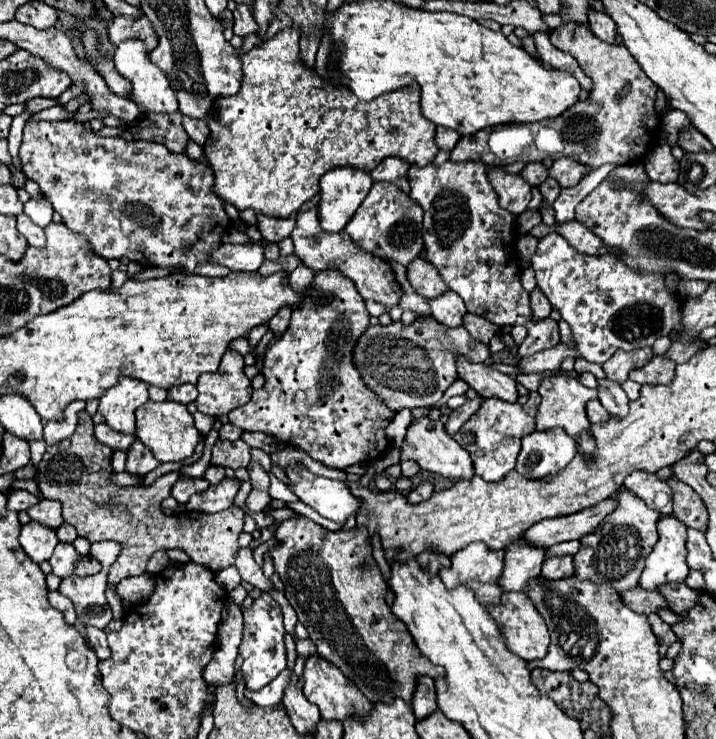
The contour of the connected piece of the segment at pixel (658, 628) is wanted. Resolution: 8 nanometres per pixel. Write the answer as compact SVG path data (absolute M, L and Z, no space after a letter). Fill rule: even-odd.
M650 614L648 616L648 624L652 626L652 632L656 634L656 638L660 642L660 658L666 658L666 650L676 640L676 634L674 634L672 626L666 624L658 614Z

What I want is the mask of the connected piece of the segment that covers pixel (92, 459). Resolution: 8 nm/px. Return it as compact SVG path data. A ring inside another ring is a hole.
M86 412L78 414L76 432L68 438L68 442L60 444L56 450L58 456L66 458L42 458L38 466L38 488L42 496L62 502L62 516L68 524L72 524L78 530L78 536L84 536L90 542L118 540L122 544L122 554L110 568L106 590L106 598L112 608L114 620L122 618L122 602L120 598L116 598L114 586L122 578L144 574L148 558L158 550L180 548L186 554L190 554L192 562L202 564L212 572L232 566L232 554L236 554L238 550L238 534L242 532L244 524L242 508L232 506L216 514L182 512L180 516L164 516L160 502L170 496L172 486L180 477L180 473L176 471L160 476L150 486L114 486L108 480L108 476L112 474L112 450L96 442L94 424Z

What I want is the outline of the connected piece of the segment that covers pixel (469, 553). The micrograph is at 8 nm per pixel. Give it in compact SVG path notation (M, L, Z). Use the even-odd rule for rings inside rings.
M472 542L460 554L452 556L450 570L442 570L440 578L448 590L466 586L476 594L476 600L488 608L500 602L502 590L496 578L504 566L504 550L492 552L482 542Z

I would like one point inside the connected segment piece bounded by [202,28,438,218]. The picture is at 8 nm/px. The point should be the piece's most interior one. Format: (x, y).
(269, 144)

